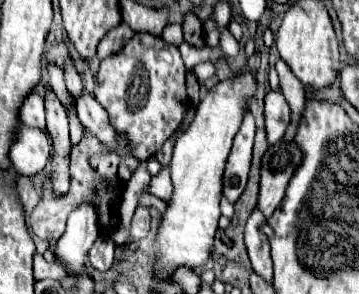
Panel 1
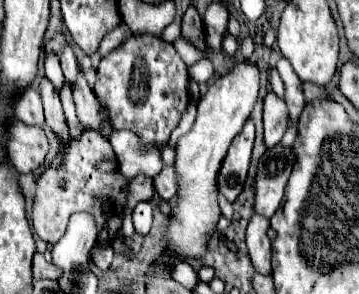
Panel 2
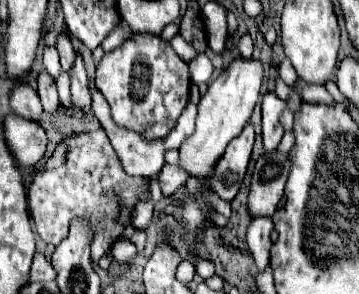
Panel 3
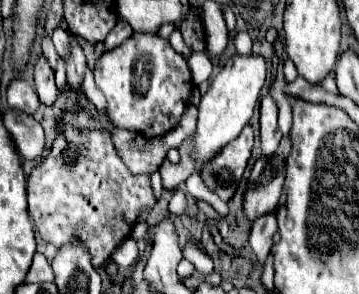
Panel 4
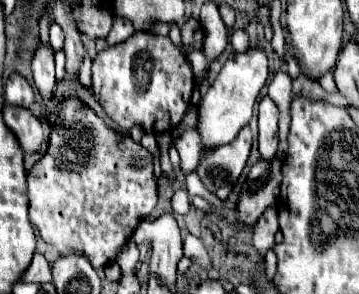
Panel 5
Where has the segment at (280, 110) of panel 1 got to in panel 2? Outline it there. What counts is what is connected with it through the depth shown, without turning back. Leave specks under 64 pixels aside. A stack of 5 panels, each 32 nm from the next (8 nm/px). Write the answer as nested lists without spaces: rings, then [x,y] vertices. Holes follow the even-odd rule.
[[[268,92],[264,98],[264,142],[268,148],[272,148],[282,140],[288,126],[286,122],[288,122],[286,102],[274,92]]]

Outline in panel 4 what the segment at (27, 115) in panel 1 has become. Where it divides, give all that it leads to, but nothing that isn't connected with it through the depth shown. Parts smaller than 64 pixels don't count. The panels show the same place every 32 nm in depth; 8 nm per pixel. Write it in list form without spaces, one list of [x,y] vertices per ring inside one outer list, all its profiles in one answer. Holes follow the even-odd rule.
[[[14,80],[10,84],[8,104],[12,110],[18,110],[18,112],[28,114],[28,116],[34,116],[40,108],[40,100],[38,100],[36,90],[28,82],[22,82],[22,80]]]

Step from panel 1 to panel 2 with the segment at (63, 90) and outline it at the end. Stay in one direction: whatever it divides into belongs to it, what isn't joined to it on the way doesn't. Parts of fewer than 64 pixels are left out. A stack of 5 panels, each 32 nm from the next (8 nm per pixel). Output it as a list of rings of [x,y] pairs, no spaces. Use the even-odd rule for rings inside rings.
[[[45,54],[44,68],[46,76],[50,79],[56,90],[59,91],[64,80],[59,59],[53,54]]]

